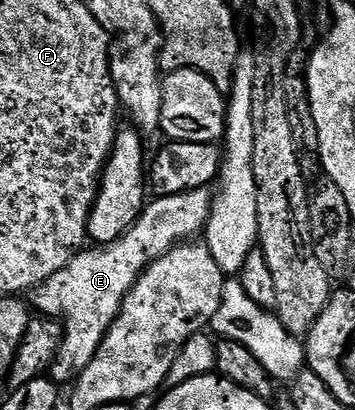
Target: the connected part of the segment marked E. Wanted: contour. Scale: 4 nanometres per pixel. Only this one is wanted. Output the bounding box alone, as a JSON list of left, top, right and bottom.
[30,187,213,384]

